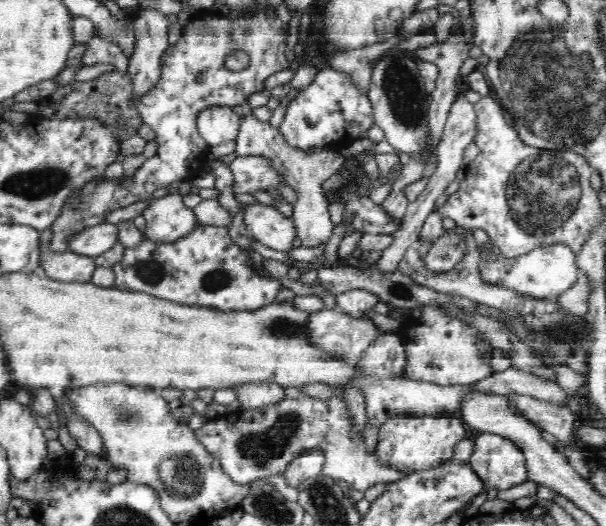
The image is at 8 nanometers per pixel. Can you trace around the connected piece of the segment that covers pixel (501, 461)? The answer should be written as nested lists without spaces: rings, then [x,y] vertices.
[[[481,433],[476,438],[476,448],[473,449],[468,463],[486,484],[485,488],[490,486],[490,488],[506,490],[528,480],[528,465],[521,449],[510,439],[499,434]]]

